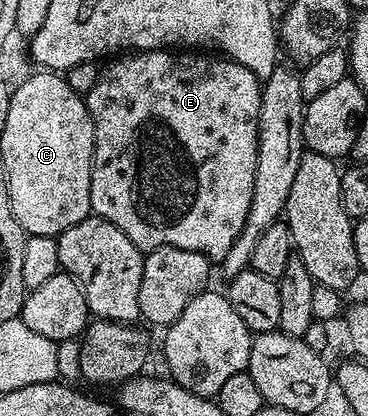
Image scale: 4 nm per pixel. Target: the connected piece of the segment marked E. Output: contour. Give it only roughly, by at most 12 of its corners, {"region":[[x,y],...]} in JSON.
{"region":[[134,51],[83,96],[91,206],[148,254],[245,225],[262,81]]}

